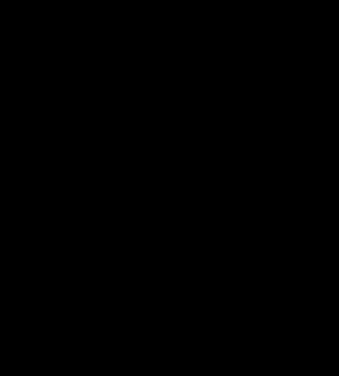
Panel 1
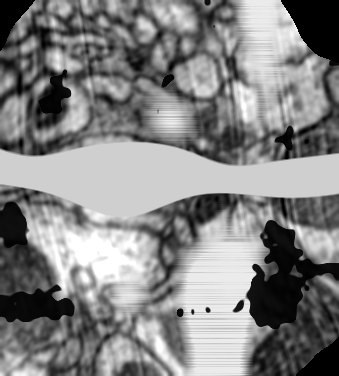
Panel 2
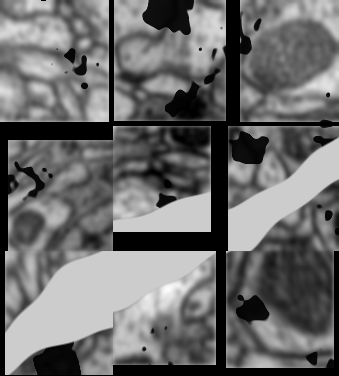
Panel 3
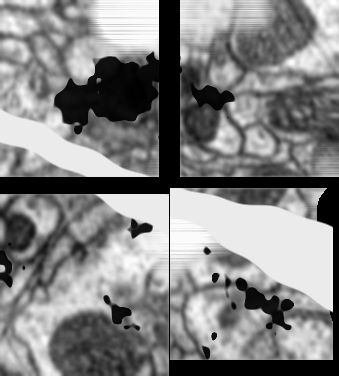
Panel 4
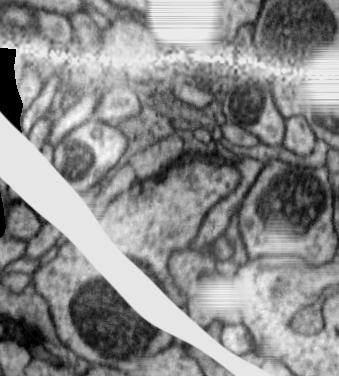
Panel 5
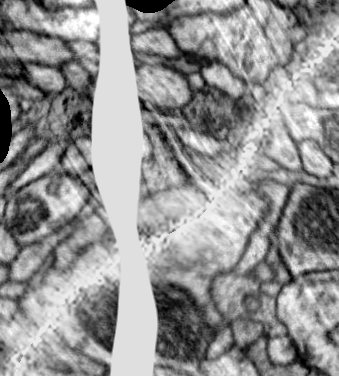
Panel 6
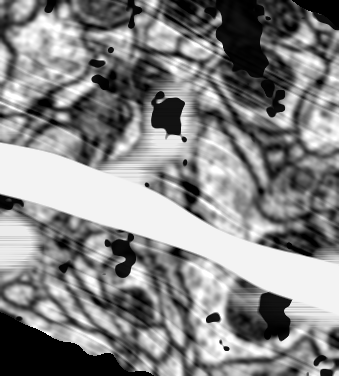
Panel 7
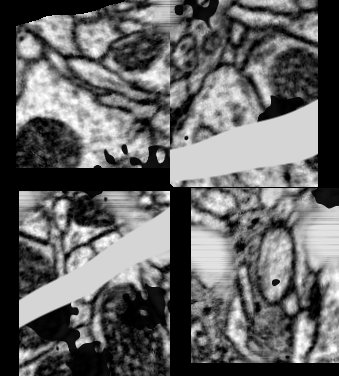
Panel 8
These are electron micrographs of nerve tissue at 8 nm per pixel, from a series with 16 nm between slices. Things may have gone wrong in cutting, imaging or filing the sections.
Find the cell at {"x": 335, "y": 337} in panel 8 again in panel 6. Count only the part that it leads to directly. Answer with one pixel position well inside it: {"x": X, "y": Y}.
{"x": 253, "y": 39}

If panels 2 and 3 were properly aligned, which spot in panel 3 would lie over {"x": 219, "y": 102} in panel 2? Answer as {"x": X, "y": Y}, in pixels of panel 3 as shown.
{"x": 147, "y": 108}

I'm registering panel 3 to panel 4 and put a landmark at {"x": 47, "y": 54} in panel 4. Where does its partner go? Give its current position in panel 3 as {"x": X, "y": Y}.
{"x": 68, "y": 100}

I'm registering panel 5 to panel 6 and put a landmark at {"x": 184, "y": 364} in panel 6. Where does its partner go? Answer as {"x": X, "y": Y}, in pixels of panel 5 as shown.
{"x": 122, "y": 361}

